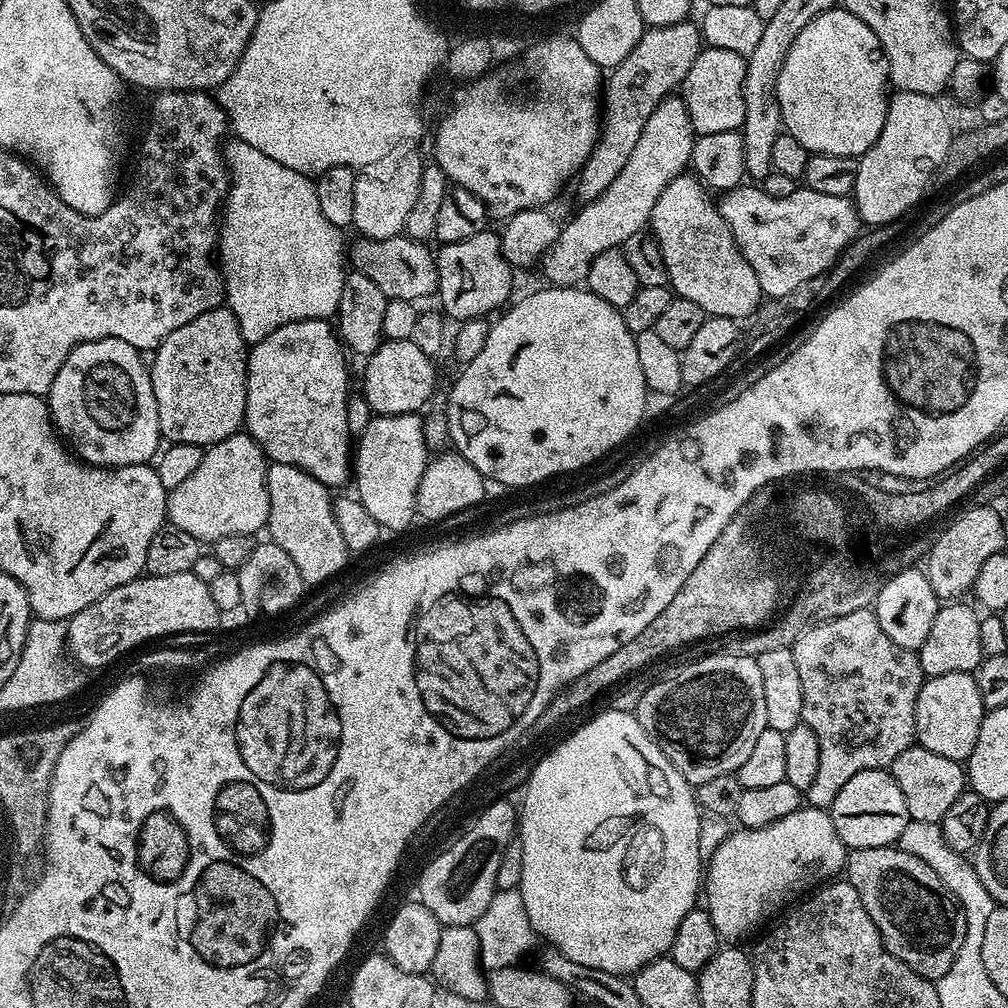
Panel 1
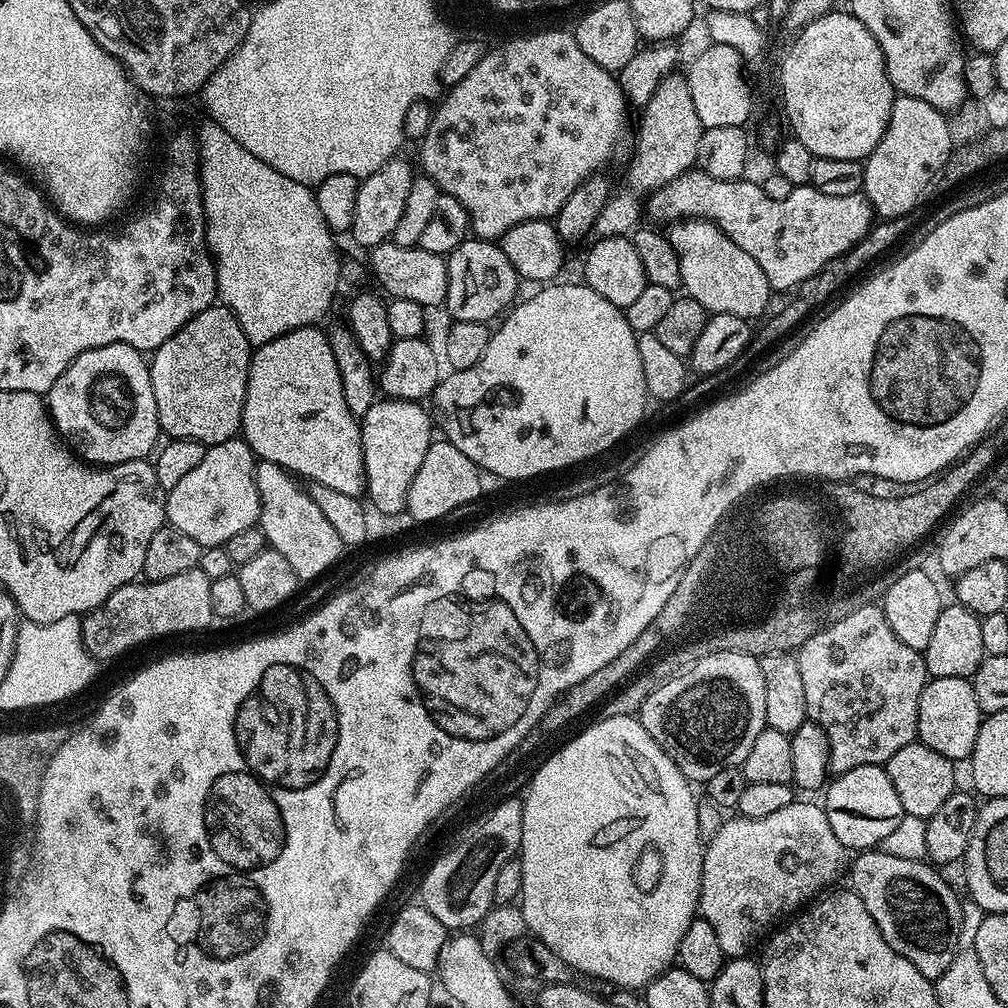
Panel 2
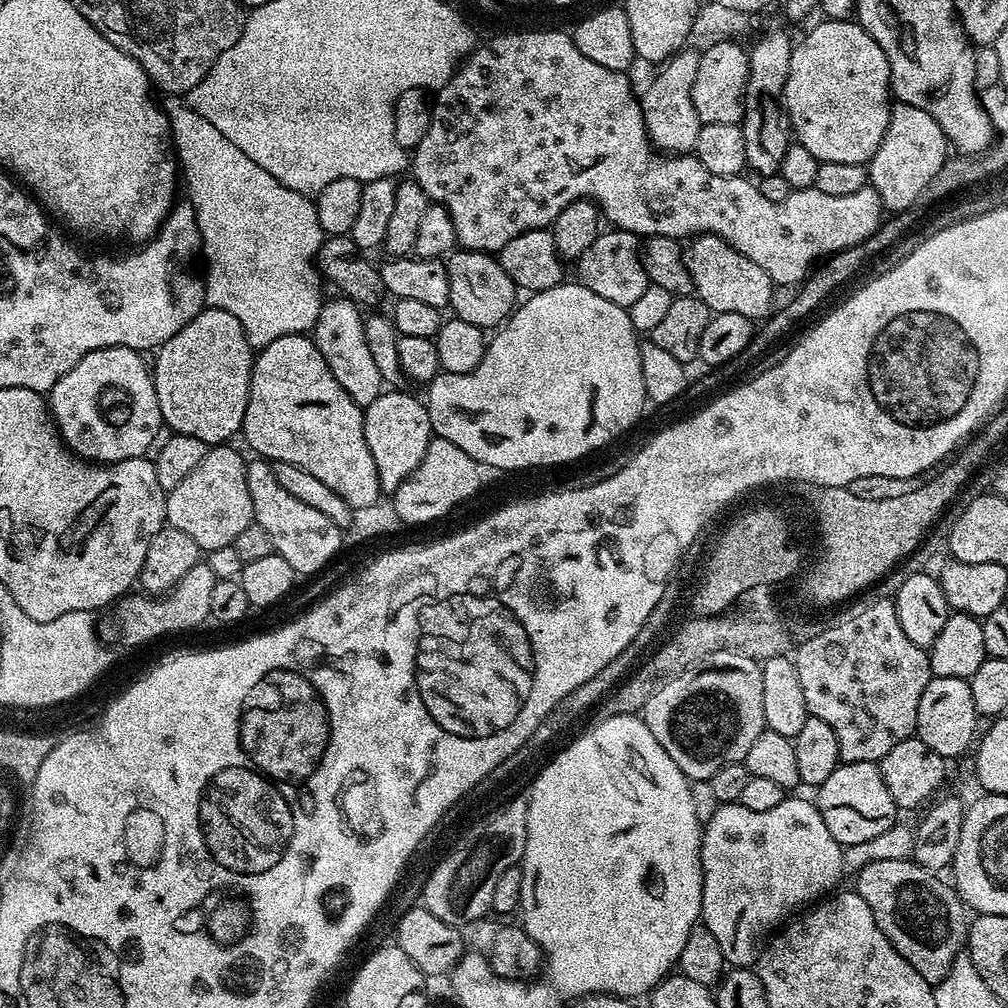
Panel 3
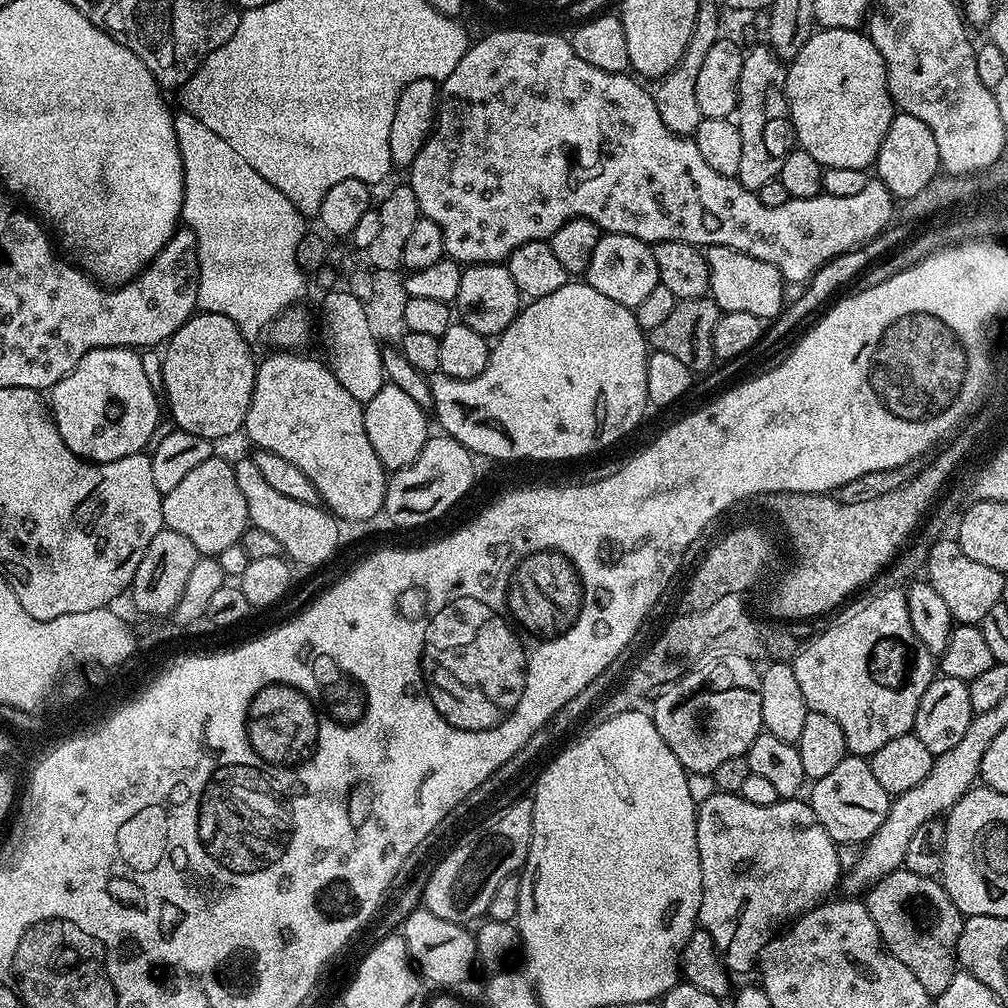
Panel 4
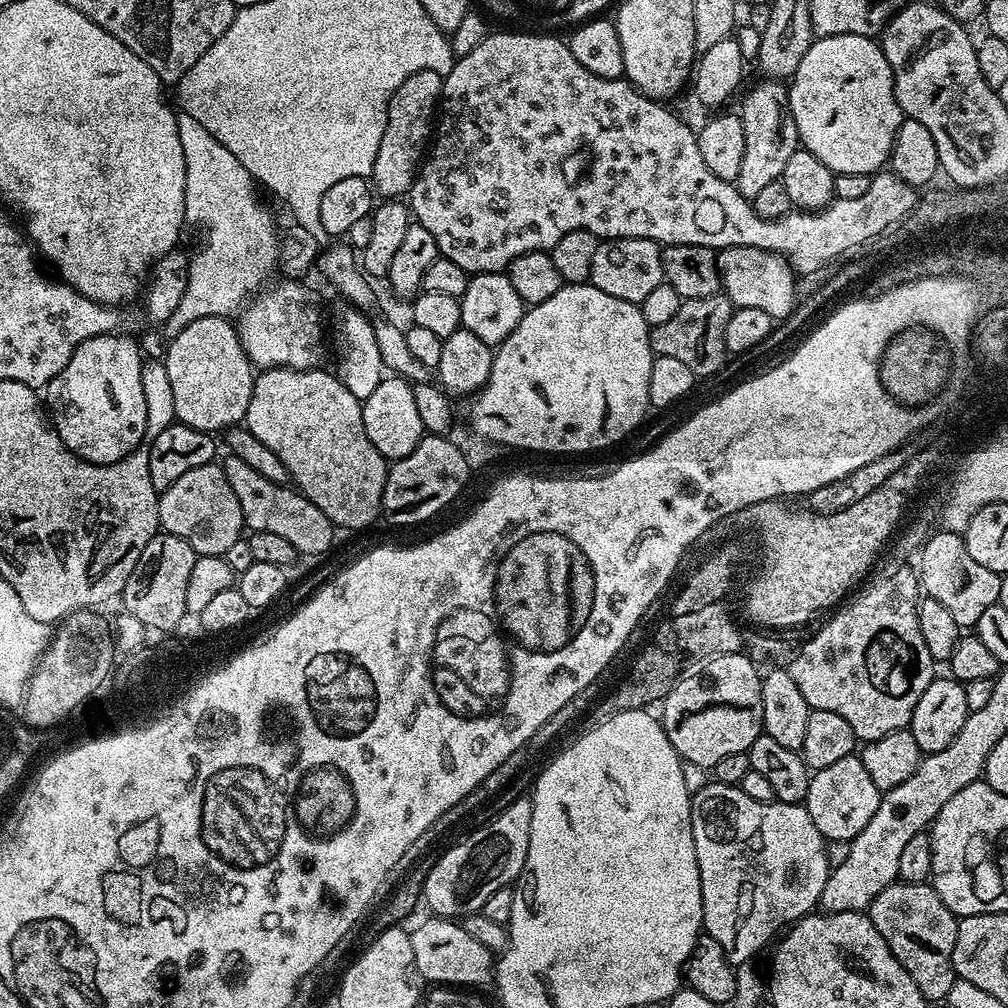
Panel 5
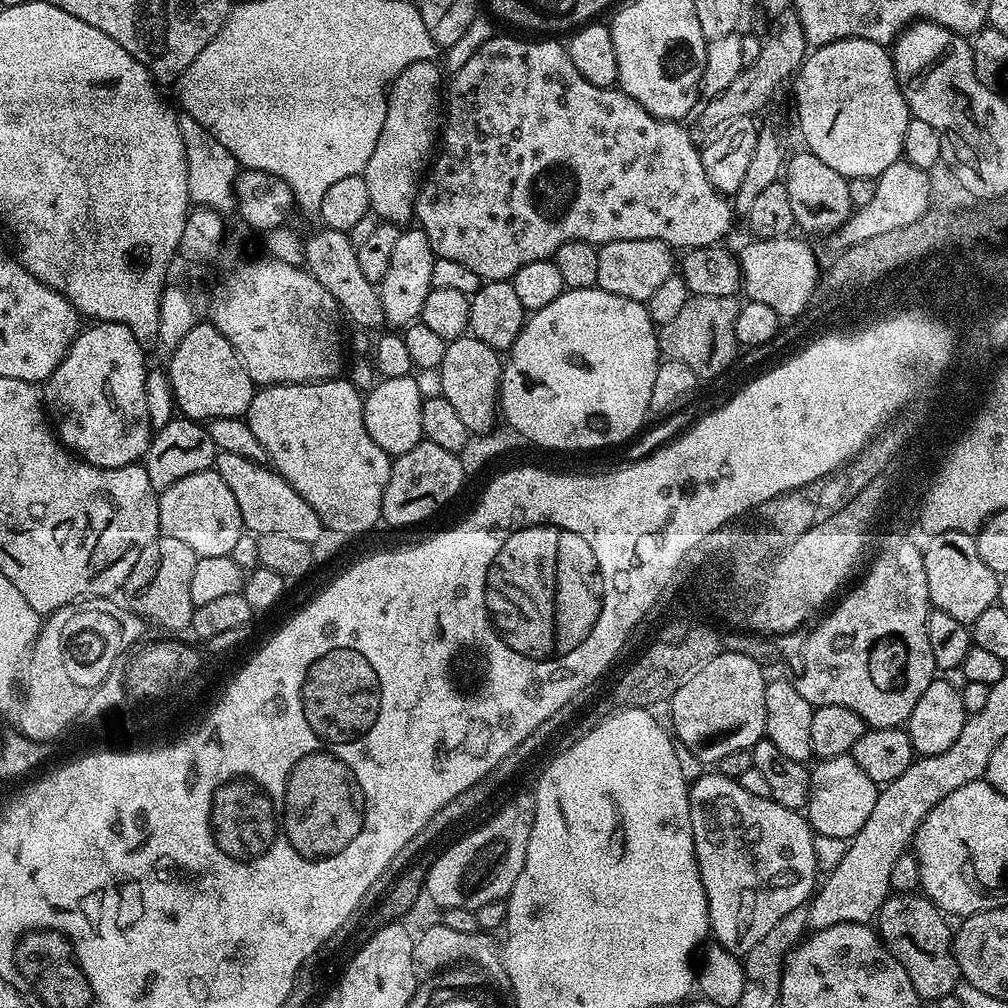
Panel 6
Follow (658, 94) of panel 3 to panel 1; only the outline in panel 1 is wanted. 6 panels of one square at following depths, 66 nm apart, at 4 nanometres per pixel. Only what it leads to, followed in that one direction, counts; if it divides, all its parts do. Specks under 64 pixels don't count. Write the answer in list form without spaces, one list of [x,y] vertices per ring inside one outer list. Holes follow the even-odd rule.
[[[673,94],[658,102],[654,114],[650,114],[642,128],[642,138],[638,138],[626,166],[622,166],[622,174],[598,198],[579,207],[574,216],[563,221],[558,238],[538,265],[548,279],[545,281],[558,288],[583,285],[588,279],[590,262],[598,254],[619,249],[626,238],[641,235],[649,227],[662,190],[676,176],[685,175],[691,165],[696,137],[683,95]]]

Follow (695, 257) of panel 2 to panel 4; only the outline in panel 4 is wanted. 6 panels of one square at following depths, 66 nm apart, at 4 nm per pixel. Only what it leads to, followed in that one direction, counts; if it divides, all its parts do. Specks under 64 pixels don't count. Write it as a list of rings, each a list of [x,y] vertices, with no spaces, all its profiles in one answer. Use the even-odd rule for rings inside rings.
[[[711,246],[706,252],[708,258],[708,291],[712,301],[720,307],[721,313],[741,312],[754,314],[758,319],[771,322],[785,307],[782,288],[785,279],[770,262],[762,262],[744,252],[735,252],[730,246]]]

